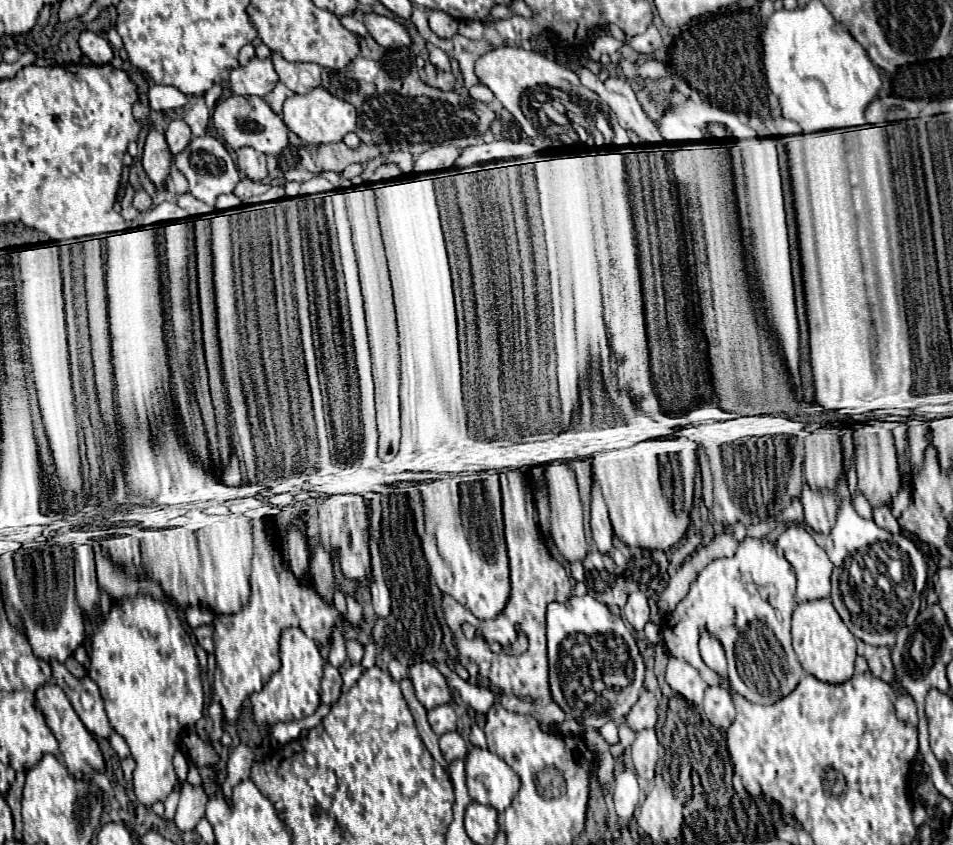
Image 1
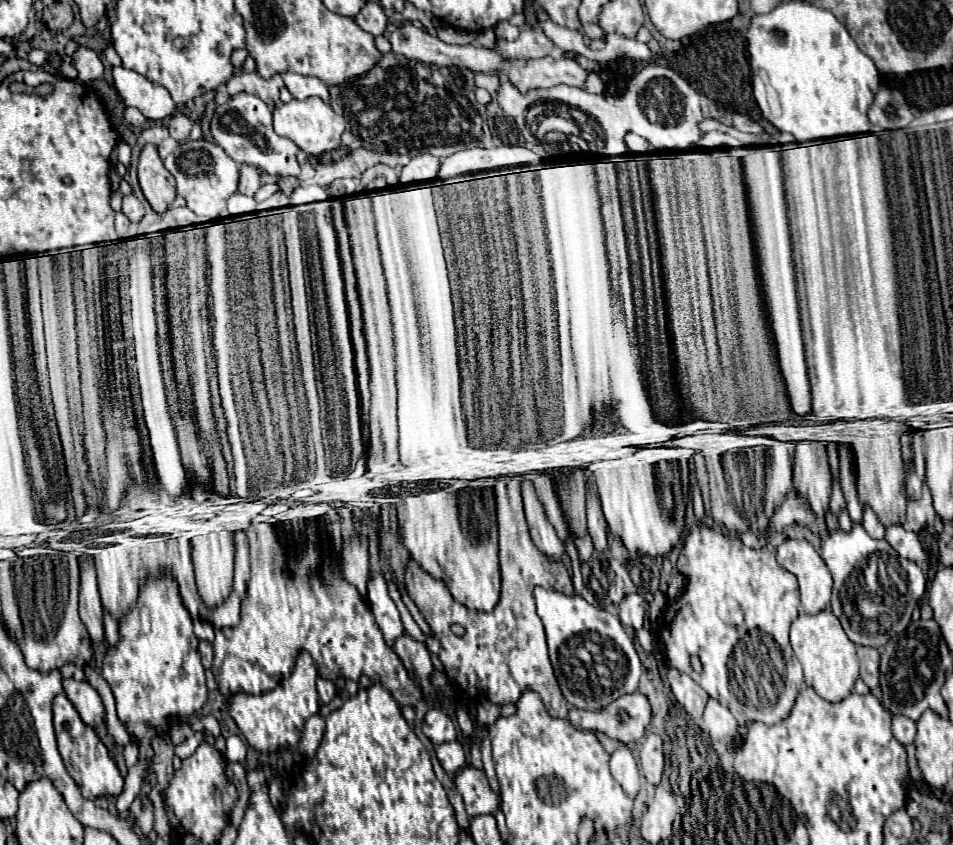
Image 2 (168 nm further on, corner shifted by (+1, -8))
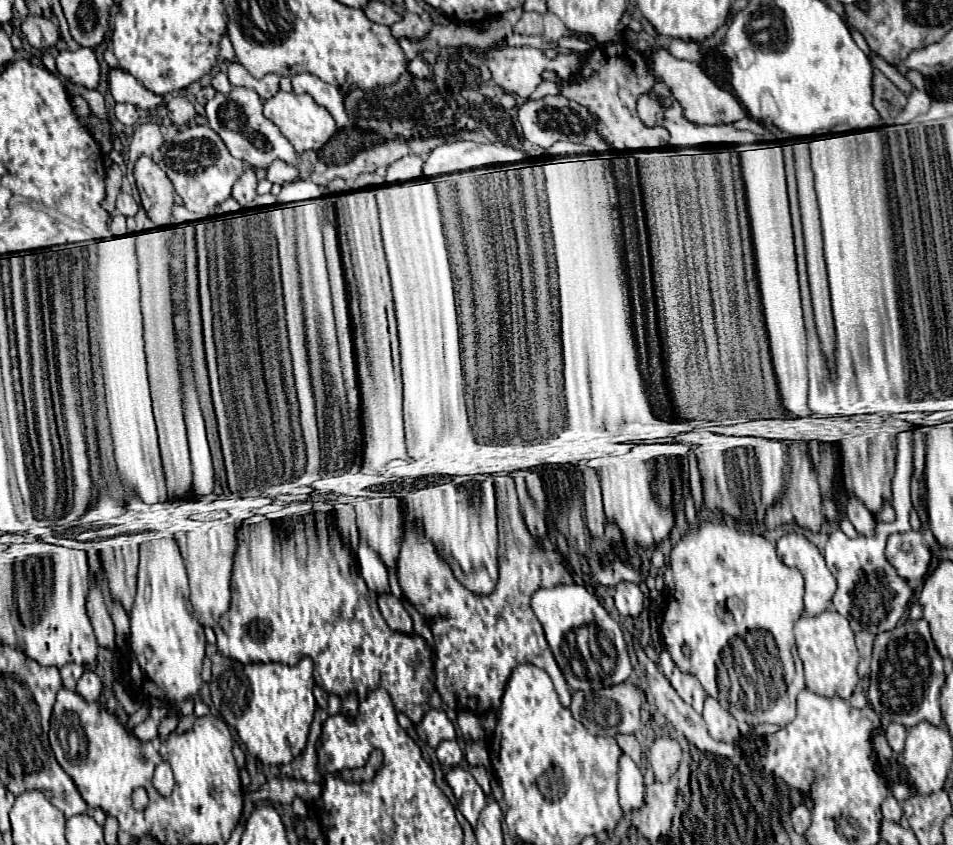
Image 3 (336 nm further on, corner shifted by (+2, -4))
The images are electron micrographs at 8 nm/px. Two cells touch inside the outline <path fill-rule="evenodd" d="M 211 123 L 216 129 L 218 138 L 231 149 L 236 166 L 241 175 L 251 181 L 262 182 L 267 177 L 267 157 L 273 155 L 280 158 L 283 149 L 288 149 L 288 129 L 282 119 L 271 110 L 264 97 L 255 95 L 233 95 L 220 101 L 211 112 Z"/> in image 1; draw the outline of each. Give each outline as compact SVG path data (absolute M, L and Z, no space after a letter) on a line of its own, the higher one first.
M233 95L225 101L220 101L211 112L211 123L216 129L218 138L226 144L231 151L241 147L253 147L265 155L280 158L283 149L288 149L290 142L287 138L288 129L282 119L271 110L264 97L255 95Z
M241 147L232 151L236 166L241 175L247 176L251 181L262 182L267 177L267 155L253 147Z

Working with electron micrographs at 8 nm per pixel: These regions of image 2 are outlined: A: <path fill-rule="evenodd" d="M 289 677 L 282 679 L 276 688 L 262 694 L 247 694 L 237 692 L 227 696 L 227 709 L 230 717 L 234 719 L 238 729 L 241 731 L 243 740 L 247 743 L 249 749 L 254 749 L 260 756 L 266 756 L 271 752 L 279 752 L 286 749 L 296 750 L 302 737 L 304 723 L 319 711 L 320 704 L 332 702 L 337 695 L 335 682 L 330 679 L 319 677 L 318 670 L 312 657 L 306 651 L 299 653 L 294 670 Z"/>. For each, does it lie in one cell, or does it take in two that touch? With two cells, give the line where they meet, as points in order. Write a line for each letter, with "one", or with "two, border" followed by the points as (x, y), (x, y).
A: two, border (319, 677), (316, 680), (316, 692), (320, 703)

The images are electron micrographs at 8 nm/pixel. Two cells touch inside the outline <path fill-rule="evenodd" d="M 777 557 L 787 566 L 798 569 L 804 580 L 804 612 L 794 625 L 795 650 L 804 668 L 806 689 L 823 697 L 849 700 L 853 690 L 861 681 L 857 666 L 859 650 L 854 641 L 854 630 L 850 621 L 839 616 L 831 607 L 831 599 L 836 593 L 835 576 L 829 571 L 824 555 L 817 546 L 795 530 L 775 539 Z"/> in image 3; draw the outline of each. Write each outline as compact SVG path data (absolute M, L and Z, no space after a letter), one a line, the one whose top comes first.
M795 530L791 533L783 535L781 539L775 539L777 544L777 557L787 566L792 566L798 569L804 580L804 612L808 615L820 615L826 609L831 607L831 599L836 593L837 583L835 576L829 571L824 555L820 553L817 546L803 535L797 535Z
M832 607L820 615L812 616L803 612L794 625L794 640L796 653L804 668L806 689L829 699L849 700L853 690L861 683L857 674L859 650L850 621L839 616Z

